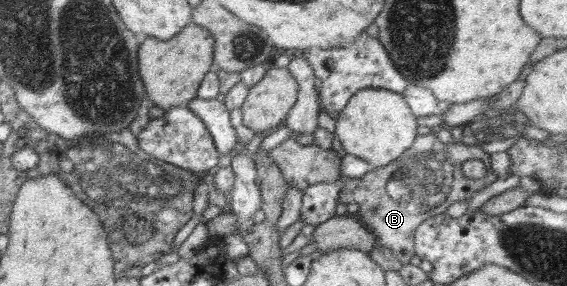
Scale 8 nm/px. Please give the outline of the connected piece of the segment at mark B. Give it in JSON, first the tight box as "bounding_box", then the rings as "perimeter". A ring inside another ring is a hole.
{"bounding_box":[338,129,498,264],"perimeter":[[[447,129],[438,133],[418,135],[409,149],[406,149],[395,161],[385,167],[371,167],[363,176],[357,179],[347,178],[340,191],[338,201],[340,203],[358,203],[360,209],[355,218],[361,221],[377,238],[384,247],[391,249],[393,255],[402,264],[415,261],[416,250],[412,241],[417,226],[434,215],[445,213],[449,205],[456,201],[469,202],[472,195],[479,189],[485,188],[498,179],[498,175],[492,171],[490,154],[481,147],[453,143],[454,138]]]}

